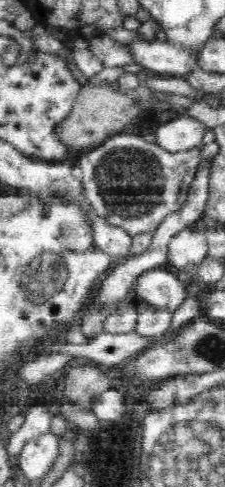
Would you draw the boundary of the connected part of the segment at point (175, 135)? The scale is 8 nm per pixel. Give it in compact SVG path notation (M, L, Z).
M181 113L176 118L157 126L155 130L156 144L172 153L198 148L205 131L209 128L201 119L191 118Z

